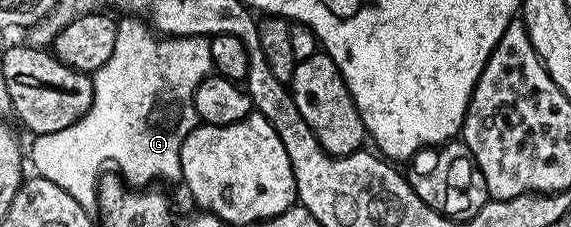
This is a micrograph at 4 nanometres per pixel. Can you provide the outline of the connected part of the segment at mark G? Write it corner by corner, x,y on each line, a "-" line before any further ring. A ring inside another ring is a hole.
139,18
120,19
118,26
117,46
113,50
113,58
109,58
109,62
103,67
103,84
101,80
101,95
97,102
73,126
57,130
53,134
35,136
31,152
29,148
30,167
32,164
38,175
53,182
53,186
65,190
69,198
88,210
94,209
99,203
99,177
108,166
113,166
114,171
131,186
154,185
158,176
163,180
176,181
182,177
181,146
189,133
197,127
195,91
199,83
213,72
211,41
208,37
160,38
152,34
148,25

